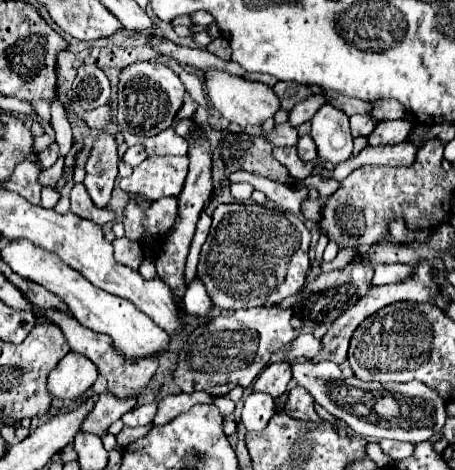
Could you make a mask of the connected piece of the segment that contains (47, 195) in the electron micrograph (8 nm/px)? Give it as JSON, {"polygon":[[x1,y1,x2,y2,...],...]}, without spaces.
{"polygon":[[44,187,44,189,42,189,42,201,40,201,40,205,46,207,46,209,52,209,58,199,60,199,60,193,58,193,58,191,54,191,54,189,50,189,50,187]]}

